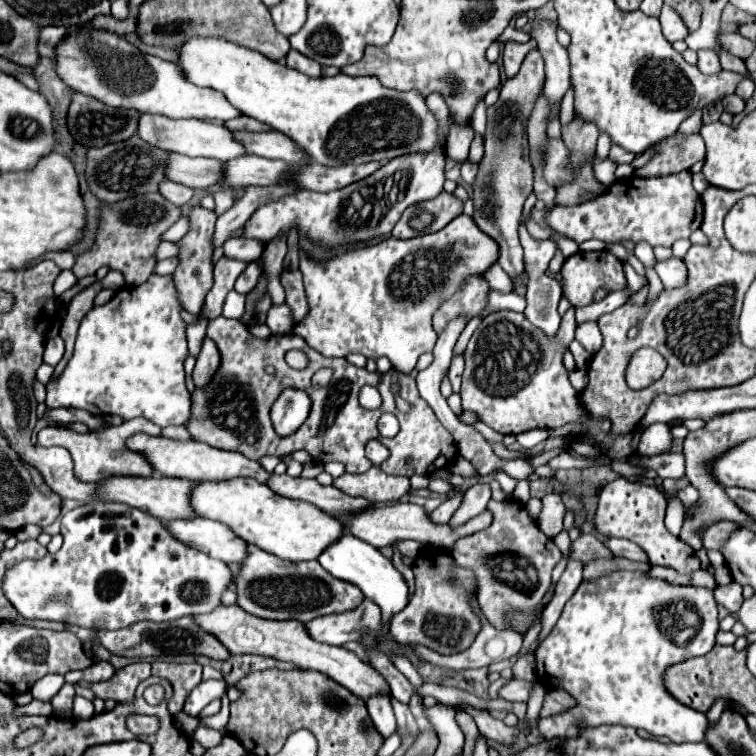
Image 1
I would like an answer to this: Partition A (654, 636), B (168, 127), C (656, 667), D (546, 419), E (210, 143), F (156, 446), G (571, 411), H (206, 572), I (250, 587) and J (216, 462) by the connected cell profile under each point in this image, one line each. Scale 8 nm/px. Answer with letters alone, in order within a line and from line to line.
A C
B E
D G
F J
H
I

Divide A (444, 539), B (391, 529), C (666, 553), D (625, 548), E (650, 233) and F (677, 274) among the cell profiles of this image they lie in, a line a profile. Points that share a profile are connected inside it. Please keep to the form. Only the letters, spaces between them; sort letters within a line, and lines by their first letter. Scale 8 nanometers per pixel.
A B
C
D
E
F

